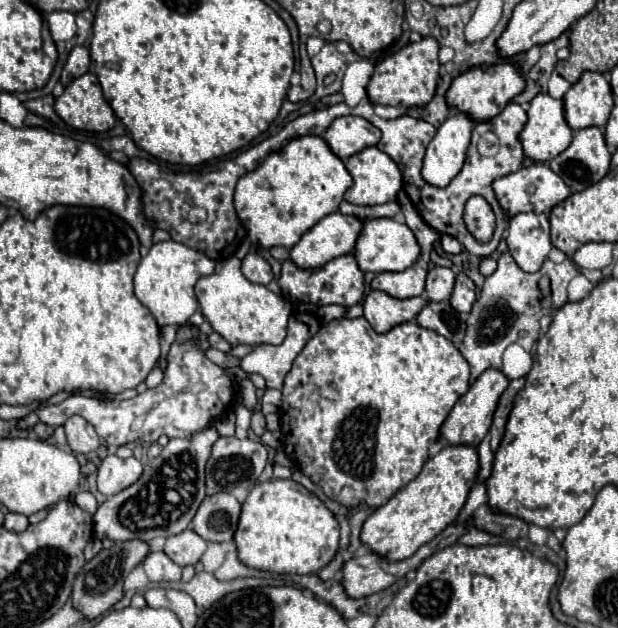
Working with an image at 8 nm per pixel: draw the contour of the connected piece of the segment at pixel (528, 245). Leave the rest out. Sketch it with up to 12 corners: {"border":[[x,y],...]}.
{"border":[[512,216],[506,244],[524,272],[552,250],[548,216]]}

